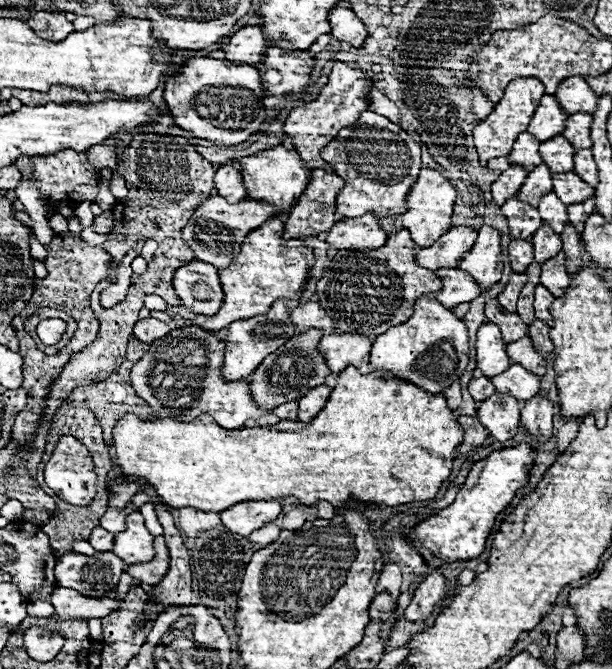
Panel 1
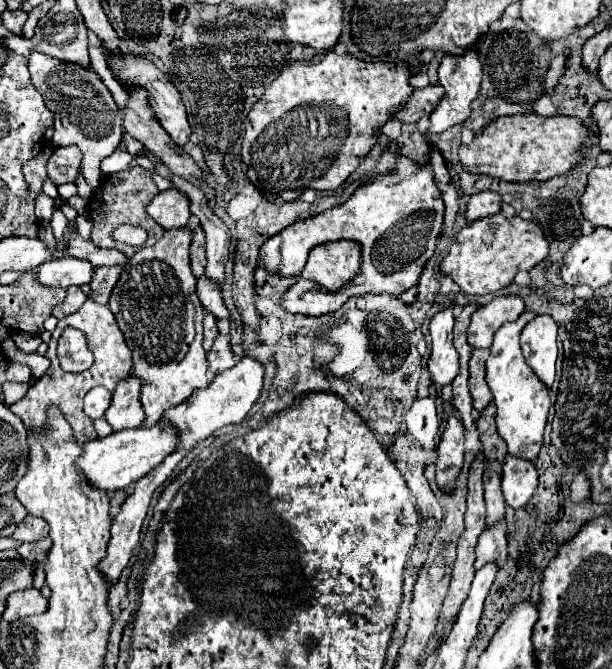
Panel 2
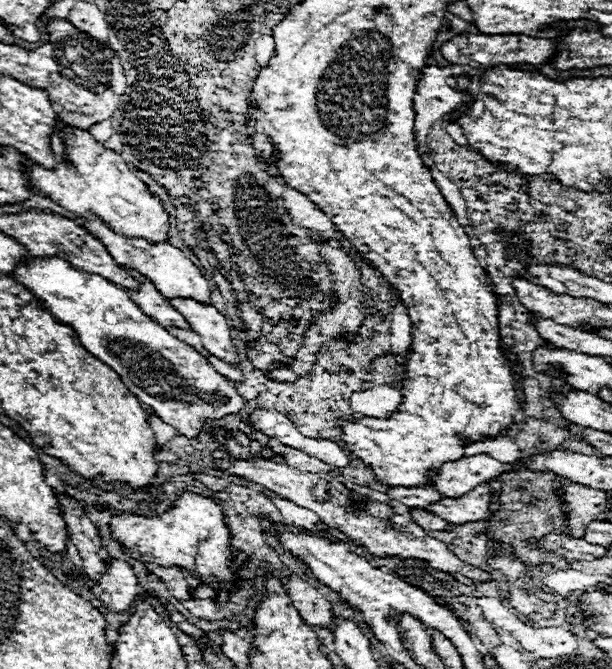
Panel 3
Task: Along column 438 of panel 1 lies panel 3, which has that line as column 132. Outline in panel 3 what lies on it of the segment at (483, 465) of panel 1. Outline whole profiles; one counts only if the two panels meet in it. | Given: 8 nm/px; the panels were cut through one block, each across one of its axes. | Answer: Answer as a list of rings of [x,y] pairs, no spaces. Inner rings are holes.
[[[182,492],[174,502],[172,510],[158,518],[138,516],[134,512],[112,512],[110,520],[110,536],[118,540],[126,550],[128,556],[134,560],[142,560],[144,564],[160,564],[160,566],[180,566],[190,570],[196,578],[204,584],[210,584],[216,592],[230,592],[238,582],[236,570],[232,570],[232,556],[230,556],[230,532],[226,528],[222,510],[214,500],[204,498],[200,494]],[[200,550],[204,550],[204,558],[198,558]]]

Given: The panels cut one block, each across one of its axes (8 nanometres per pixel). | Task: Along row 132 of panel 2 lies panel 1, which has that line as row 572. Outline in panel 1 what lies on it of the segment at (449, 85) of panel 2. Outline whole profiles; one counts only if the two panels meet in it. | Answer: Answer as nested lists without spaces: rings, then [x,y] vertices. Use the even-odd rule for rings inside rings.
[[[432,572],[426,576],[424,582],[416,588],[410,606],[404,612],[404,620],[414,622],[414,620],[424,620],[432,614],[432,610],[446,598],[446,584],[444,576],[440,572]]]

